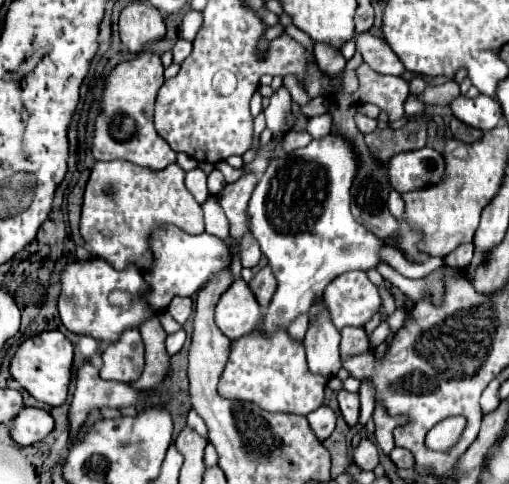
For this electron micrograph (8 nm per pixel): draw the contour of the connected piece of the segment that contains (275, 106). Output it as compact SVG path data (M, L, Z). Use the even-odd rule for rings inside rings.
M280 87L280 91L276 91L270 97L270 105L264 111L264 117L266 117L266 127L270 131L274 131L274 135L278 135L278 131L282 129L282 125L286 121L286 115L290 111L290 105L292 105L292 97L286 91L286 87Z

